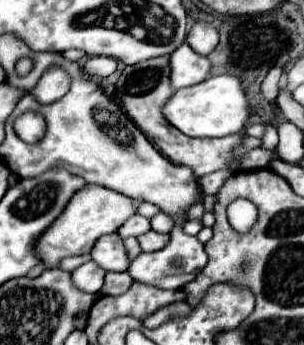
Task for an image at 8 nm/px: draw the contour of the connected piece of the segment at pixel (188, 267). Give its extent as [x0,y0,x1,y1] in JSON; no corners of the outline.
[128,216,208,290]

